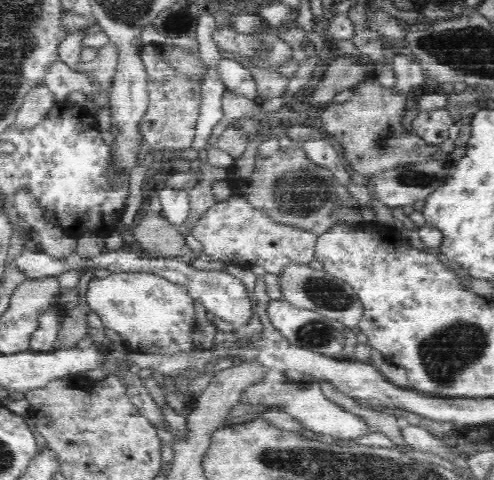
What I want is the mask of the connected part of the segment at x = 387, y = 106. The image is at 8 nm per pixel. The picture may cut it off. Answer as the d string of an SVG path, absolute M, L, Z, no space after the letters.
M376 82L358 83L352 89L353 95L342 103L333 103L321 114L326 134L334 137L344 148L351 168L368 177L384 170L394 170L397 166L419 163L441 152L438 146L427 146L411 128L402 125L406 112L406 96L393 89L384 88Z

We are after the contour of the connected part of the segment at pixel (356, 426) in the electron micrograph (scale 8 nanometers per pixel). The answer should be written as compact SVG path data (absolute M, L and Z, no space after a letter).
M270 369L263 382L248 386L243 393L248 393L250 404L254 405L259 400L265 407L278 405L283 412L290 414L302 426L314 433L330 435L337 440L354 440L357 437L374 433L374 428L368 426L364 420L356 418L354 414L346 412L346 410L328 400L321 391L319 382L307 382L306 388L302 388L302 390L292 390L289 383L290 381L283 372Z

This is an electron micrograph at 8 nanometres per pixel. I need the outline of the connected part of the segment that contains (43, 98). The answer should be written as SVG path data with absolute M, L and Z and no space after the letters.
M45 84L36 85L27 92L14 124L20 131L28 130L50 113L56 104L58 101L54 93L51 93Z

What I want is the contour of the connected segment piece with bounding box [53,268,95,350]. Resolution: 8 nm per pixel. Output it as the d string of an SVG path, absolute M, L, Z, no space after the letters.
M84 268L78 272L83 274L79 277L79 282L75 287L78 293L78 304L68 311L57 339L53 342L54 350L69 349L76 347L78 340L82 340L90 330L86 323L86 314L90 312L90 305L87 303L86 292L89 282L95 278L94 270Z

